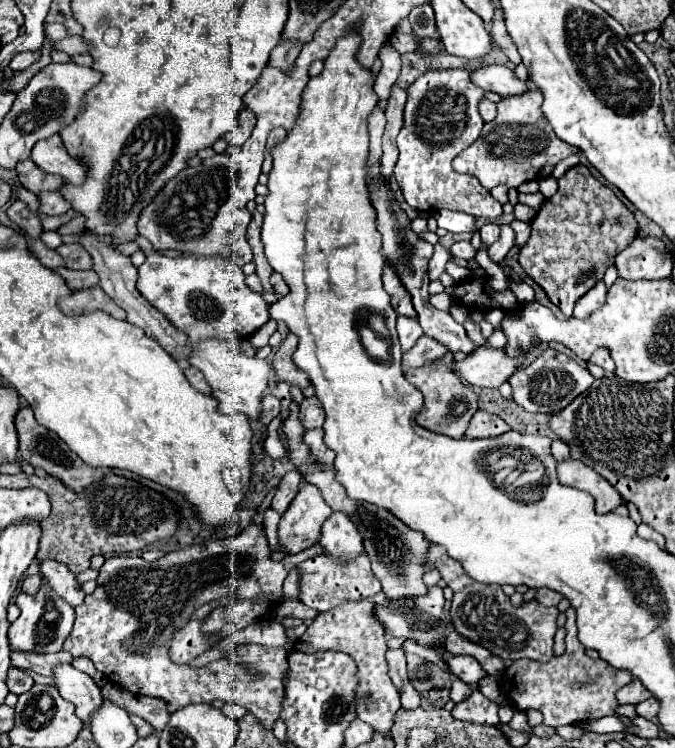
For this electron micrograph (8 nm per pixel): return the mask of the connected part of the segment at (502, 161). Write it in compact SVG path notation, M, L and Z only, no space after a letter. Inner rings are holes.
M531 86L531 90L525 94L501 98L497 104L497 118L485 124L481 136L453 160L453 168L457 172L475 176L487 190L499 184L517 188L523 182L551 176L557 162L571 154L577 154L579 150L577 146L569 146L555 136L541 112L541 102L543 94L535 86Z

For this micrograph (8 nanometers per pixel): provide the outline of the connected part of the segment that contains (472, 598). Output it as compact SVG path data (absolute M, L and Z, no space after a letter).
M443 554L435 568L439 570L445 584L453 590L453 606L449 610L453 628L457 628L457 634L469 638L471 642L485 646L491 654L503 658L503 660L519 660L519 658L531 658L539 662L551 660L553 654L553 636L557 632L557 614L559 610L555 606L547 608L541 606L537 600L525 602L519 608L511 604L509 596L501 590L499 584L479 584L473 582L461 564L447 554Z

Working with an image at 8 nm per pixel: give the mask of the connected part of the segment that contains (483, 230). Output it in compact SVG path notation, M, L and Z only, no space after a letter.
M487 222L487 224L483 224L483 226L479 228L479 234L481 234L483 244L485 244L485 246L491 246L491 244L495 244L497 238L499 238L499 226L497 226L495 222Z

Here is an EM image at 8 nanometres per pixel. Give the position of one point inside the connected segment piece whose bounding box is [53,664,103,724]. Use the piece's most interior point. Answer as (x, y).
(74, 685)

